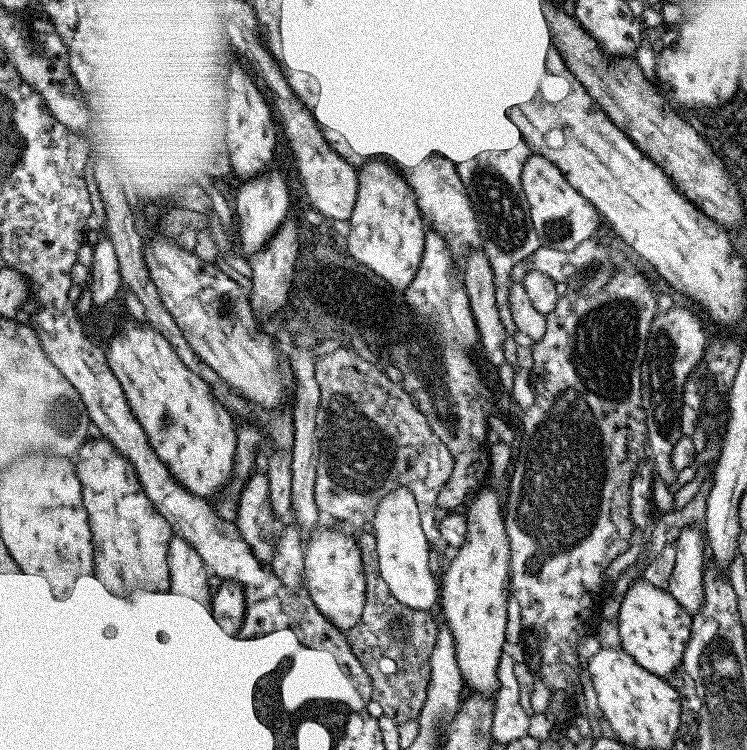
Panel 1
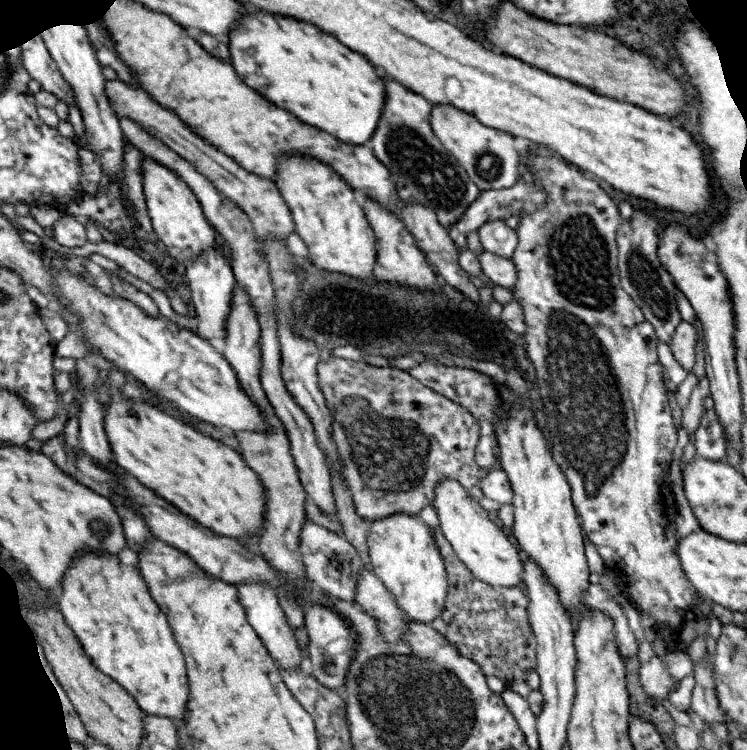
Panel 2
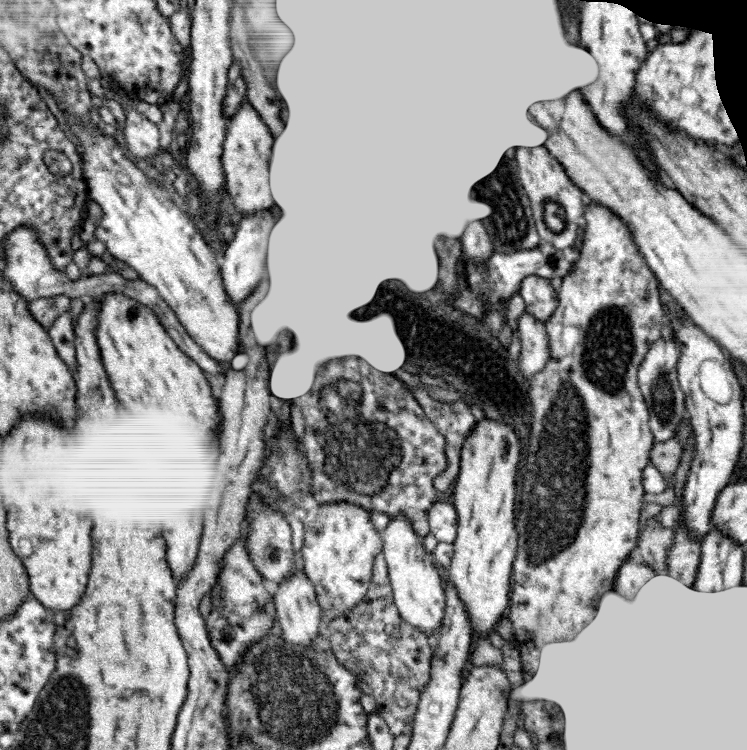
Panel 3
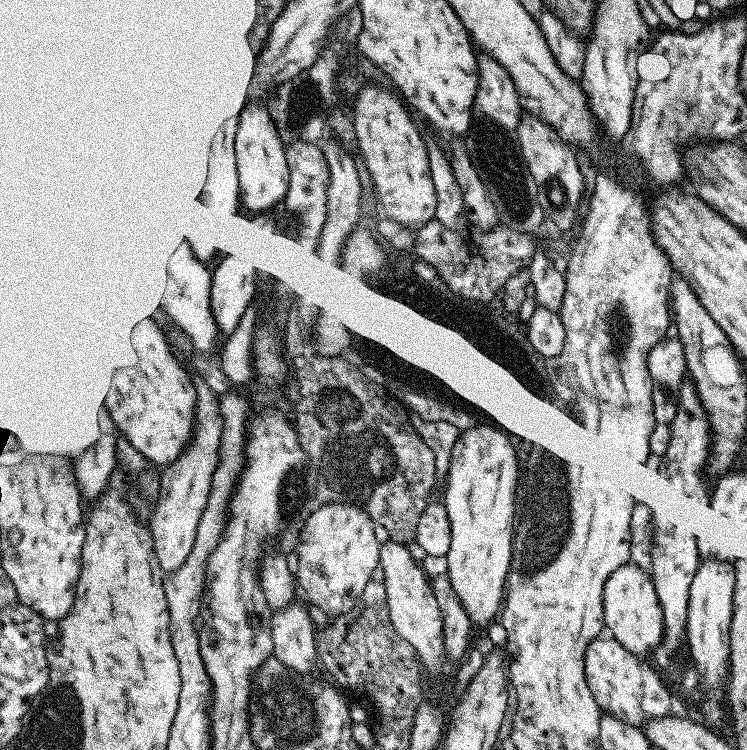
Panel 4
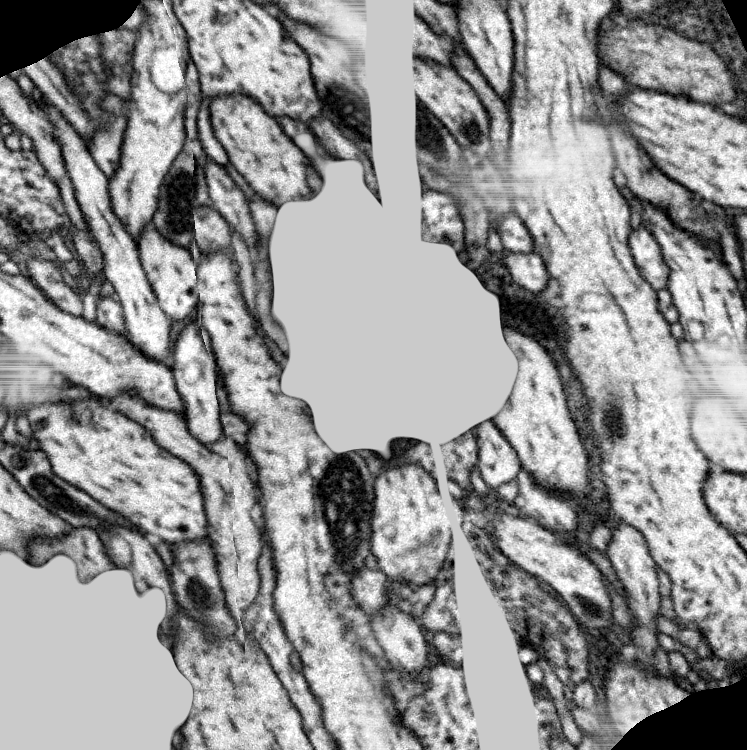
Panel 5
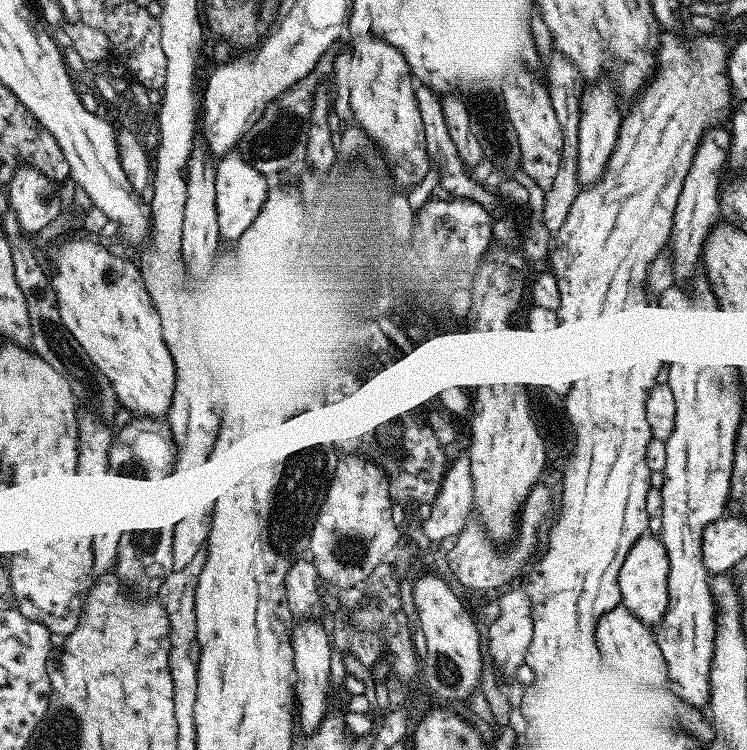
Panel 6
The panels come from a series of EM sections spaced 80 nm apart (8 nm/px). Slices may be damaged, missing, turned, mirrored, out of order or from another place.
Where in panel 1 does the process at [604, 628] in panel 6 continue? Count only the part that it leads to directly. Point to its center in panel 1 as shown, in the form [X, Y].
[643, 710]

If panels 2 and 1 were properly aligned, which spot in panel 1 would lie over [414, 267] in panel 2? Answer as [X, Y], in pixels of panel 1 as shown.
[451, 290]

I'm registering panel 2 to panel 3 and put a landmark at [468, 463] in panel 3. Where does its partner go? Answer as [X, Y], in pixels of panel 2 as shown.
[494, 422]

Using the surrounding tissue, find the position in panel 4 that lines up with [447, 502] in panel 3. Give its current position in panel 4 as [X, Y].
[440, 516]

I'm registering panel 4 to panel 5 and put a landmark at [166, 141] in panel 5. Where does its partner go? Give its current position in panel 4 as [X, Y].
[308, 52]

